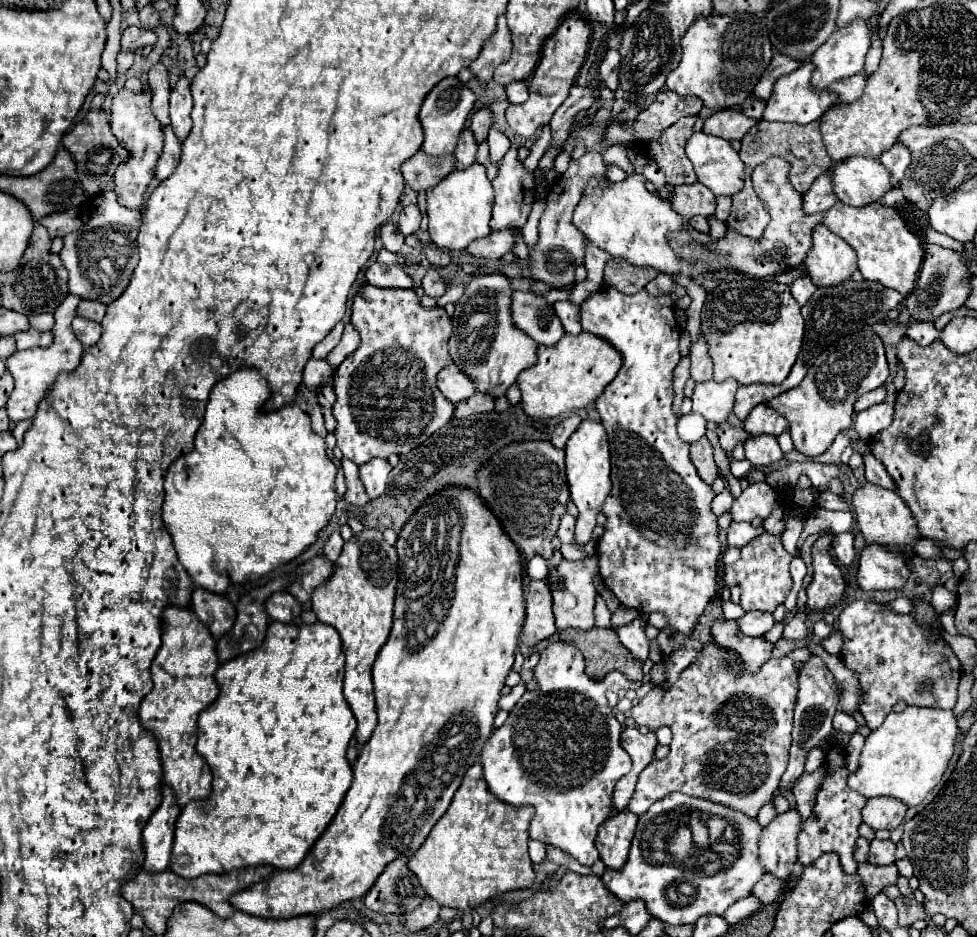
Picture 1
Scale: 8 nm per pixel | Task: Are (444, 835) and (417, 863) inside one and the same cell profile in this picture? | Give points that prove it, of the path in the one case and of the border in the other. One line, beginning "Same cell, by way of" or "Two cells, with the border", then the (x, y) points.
Same cell, by way of (435, 853)

